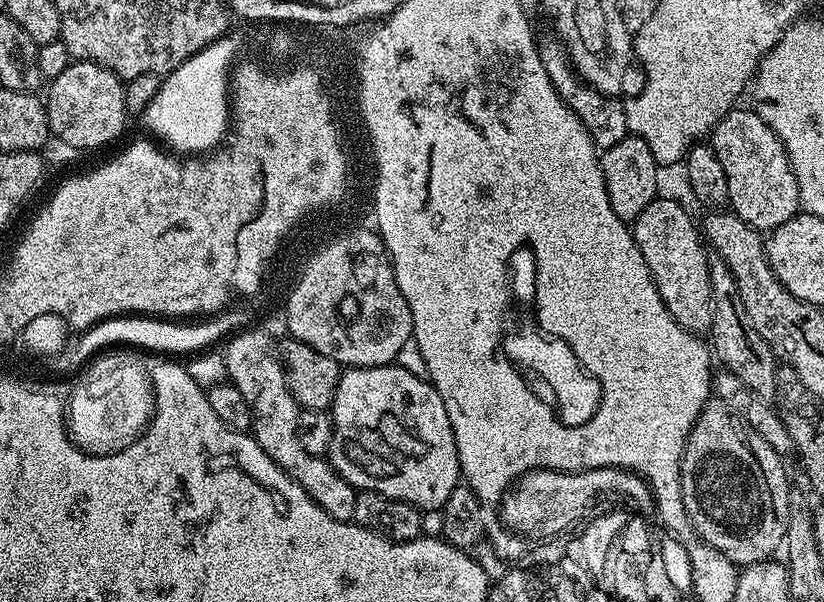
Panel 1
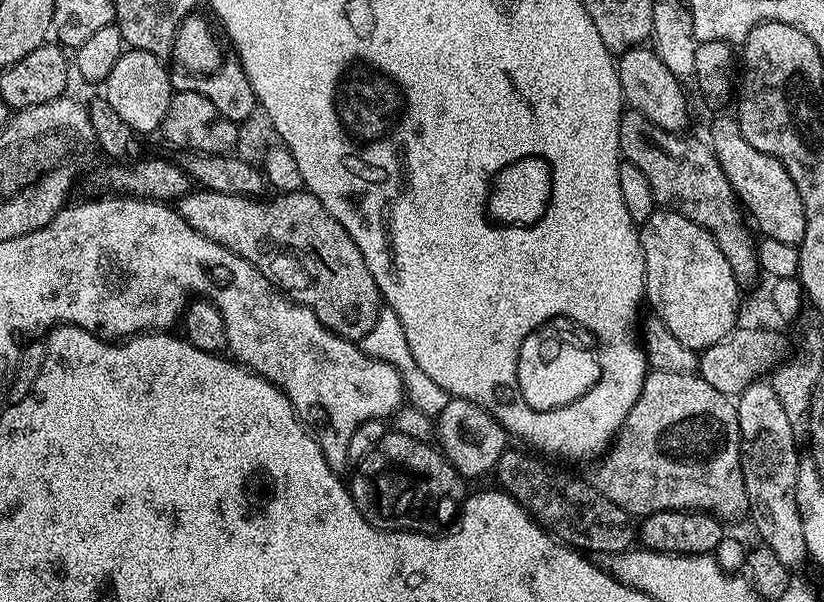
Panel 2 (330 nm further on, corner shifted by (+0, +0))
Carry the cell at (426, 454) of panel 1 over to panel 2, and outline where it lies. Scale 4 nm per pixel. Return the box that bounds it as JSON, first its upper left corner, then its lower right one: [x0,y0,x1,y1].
[435,399,510,478]

